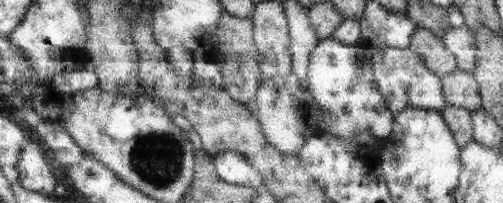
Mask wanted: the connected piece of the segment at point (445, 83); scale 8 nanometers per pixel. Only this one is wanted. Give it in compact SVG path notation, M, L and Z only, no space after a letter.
M456 69L440 81L447 105L457 106L471 112L482 110L482 99L474 73Z

